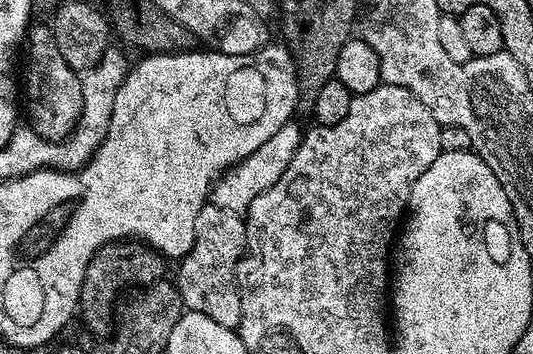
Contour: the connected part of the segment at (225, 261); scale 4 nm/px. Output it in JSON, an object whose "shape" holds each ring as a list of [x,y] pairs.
{"shape":[[[212,201],[206,202],[203,209],[199,209],[199,217],[195,217],[195,241],[191,249],[180,260],[175,278],[175,286],[181,294],[181,302],[190,311],[198,311],[211,321],[219,321],[224,327],[237,328],[241,324],[241,294],[237,292],[237,262],[245,254],[245,221],[238,212],[223,209]]]}

